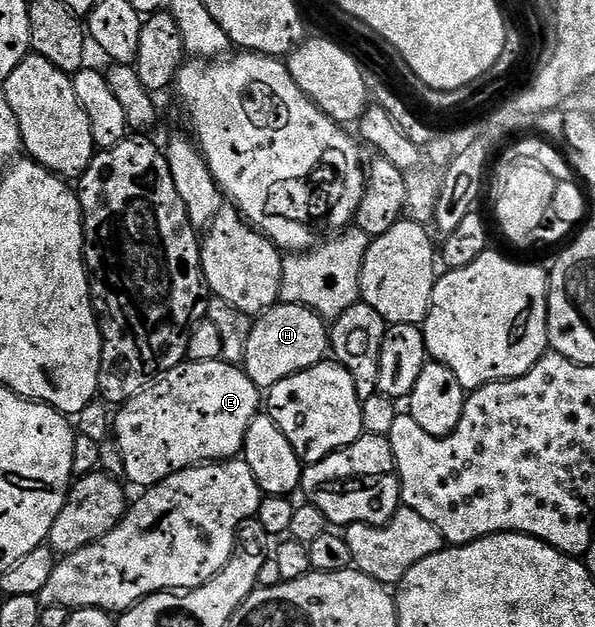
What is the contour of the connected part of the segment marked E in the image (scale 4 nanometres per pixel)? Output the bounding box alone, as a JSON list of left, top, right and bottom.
[114,358,262,490]

